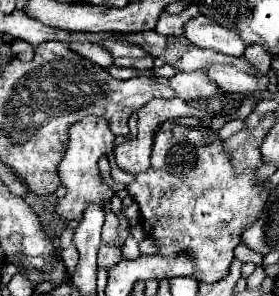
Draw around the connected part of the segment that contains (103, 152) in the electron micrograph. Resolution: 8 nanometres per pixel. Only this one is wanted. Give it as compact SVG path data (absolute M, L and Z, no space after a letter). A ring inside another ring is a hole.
M84 117L82 121L70 125L70 141L68 141L68 149L66 149L66 155L62 159L62 163L58 165L58 175L60 175L60 181L66 189L66 195L62 195L58 199L58 205L56 205L56 211L64 217L64 219L80 219L82 217L82 211L86 209L88 203L98 203L98 205L104 205L106 201L110 201L114 197L114 191L100 183L100 171L98 171L98 159L100 157L106 157L112 153L114 149L114 133L110 131L108 123L104 117Z

